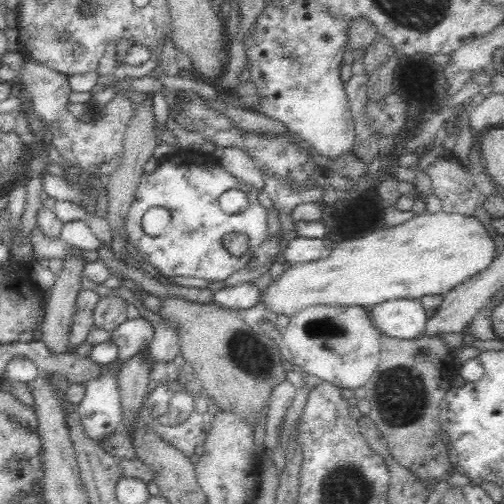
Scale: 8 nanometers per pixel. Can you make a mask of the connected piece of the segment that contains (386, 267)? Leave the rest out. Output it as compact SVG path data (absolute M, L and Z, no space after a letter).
M443 210L432 214L423 212L386 230L368 232L366 236L354 240L342 240L334 246L332 252L325 252L325 255L316 262L304 262L298 266L286 264L282 276L271 282L265 293L260 293L260 303L264 303L276 315L282 314L290 318L296 315L296 312L310 306L342 305L369 309L393 299L421 299L426 295L443 296L458 284L486 270L496 258L495 249L495 240L492 240L482 222L475 216L464 216Z

